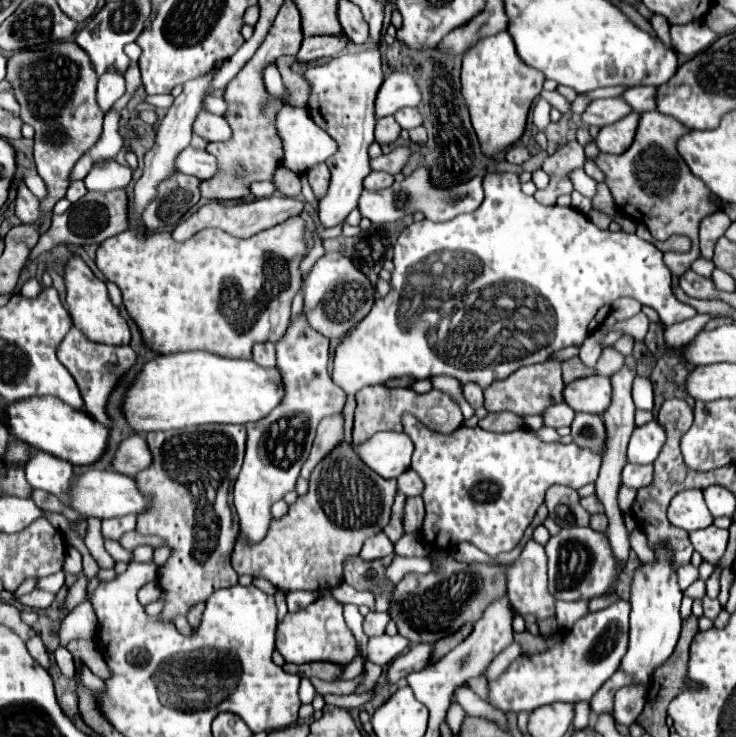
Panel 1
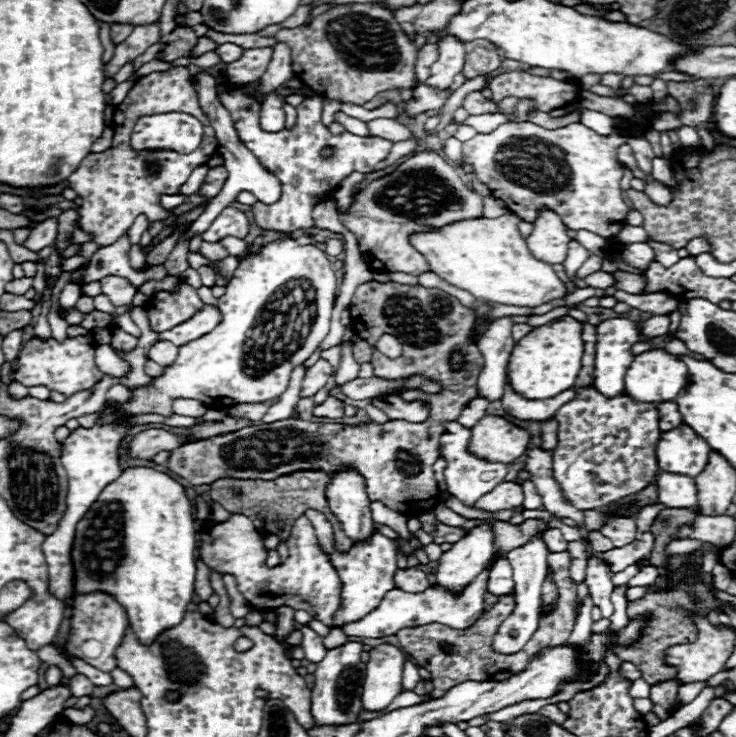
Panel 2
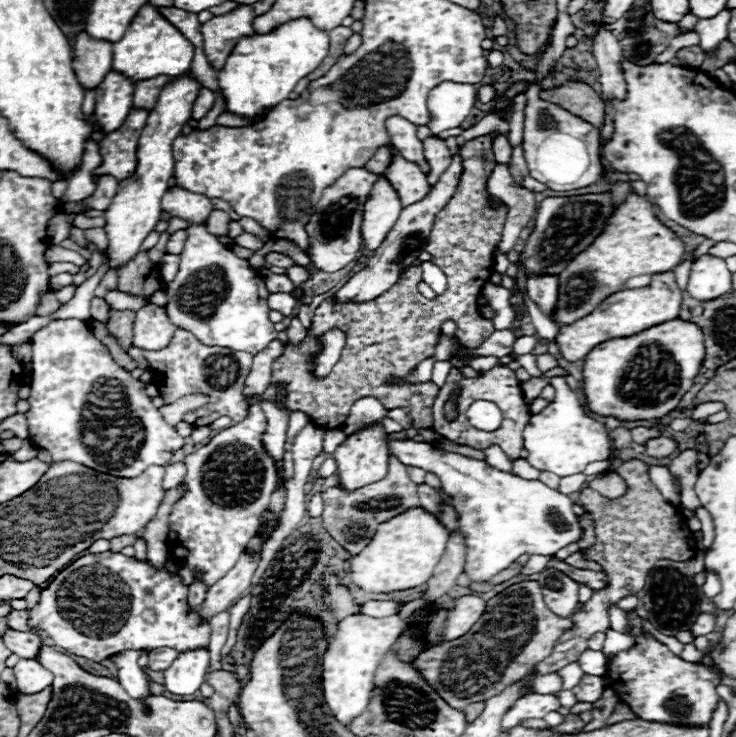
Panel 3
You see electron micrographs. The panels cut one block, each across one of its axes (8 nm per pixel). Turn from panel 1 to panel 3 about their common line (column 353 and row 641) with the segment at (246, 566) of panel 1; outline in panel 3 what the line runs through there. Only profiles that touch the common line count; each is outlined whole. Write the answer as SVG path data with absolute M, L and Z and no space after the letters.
M520 582L504 592L496 594L486 602L486 612L480 616L480 620L466 632L462 638L442 642L440 646L434 646L416 660L414 668L420 672L420 676L430 684L432 690L440 694L446 704L450 704L456 710L464 710L468 704L484 702L496 694L500 694L504 688L520 682L534 664L542 662L546 656L552 654L552 648L556 640L572 628L570 618L558 618L554 612L550 612L542 600L540 584L538 582Z

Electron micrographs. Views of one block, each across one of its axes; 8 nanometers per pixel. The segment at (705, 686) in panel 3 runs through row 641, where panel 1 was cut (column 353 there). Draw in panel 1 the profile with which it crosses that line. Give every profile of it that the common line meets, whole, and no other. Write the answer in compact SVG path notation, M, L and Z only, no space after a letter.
M318 598L308 608L296 614L286 614L284 622L278 624L276 650L284 656L286 662L292 664L328 660L346 666L356 656L356 640L342 618L342 604L334 598Z

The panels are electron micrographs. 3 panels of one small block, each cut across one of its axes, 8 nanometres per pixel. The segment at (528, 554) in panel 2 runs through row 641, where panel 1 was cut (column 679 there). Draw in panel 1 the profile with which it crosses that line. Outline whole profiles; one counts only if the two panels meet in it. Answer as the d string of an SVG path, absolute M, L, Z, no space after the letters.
M684 490L678 496L674 496L668 508L668 520L670 524L686 532L710 526L712 514L704 504L702 490Z

